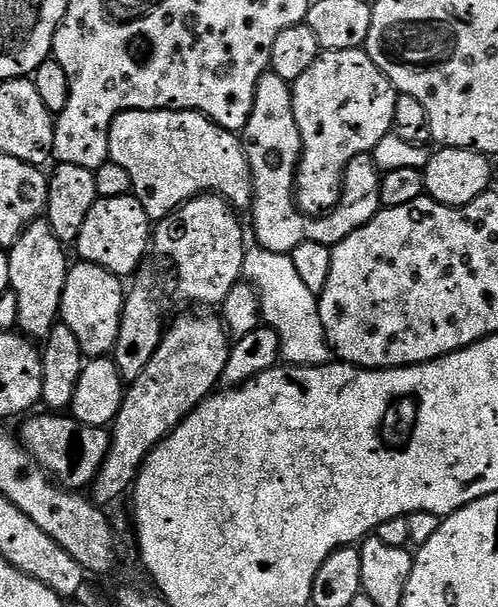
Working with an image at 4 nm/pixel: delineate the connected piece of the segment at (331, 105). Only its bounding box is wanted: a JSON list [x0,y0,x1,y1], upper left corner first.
[292,48,399,216]

